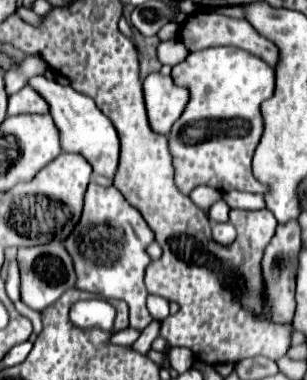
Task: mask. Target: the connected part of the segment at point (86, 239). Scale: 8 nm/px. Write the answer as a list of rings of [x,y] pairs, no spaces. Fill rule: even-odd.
[[[90,182],[86,190],[84,213],[78,227],[64,241],[68,253],[74,253],[76,267],[76,287],[102,297],[116,297],[130,307],[130,327],[144,329],[152,321],[146,309],[146,285],[144,269],[150,263],[146,247],[154,241],[154,233],[146,225],[144,217],[136,207],[132,207],[114,185],[103,187]]]

